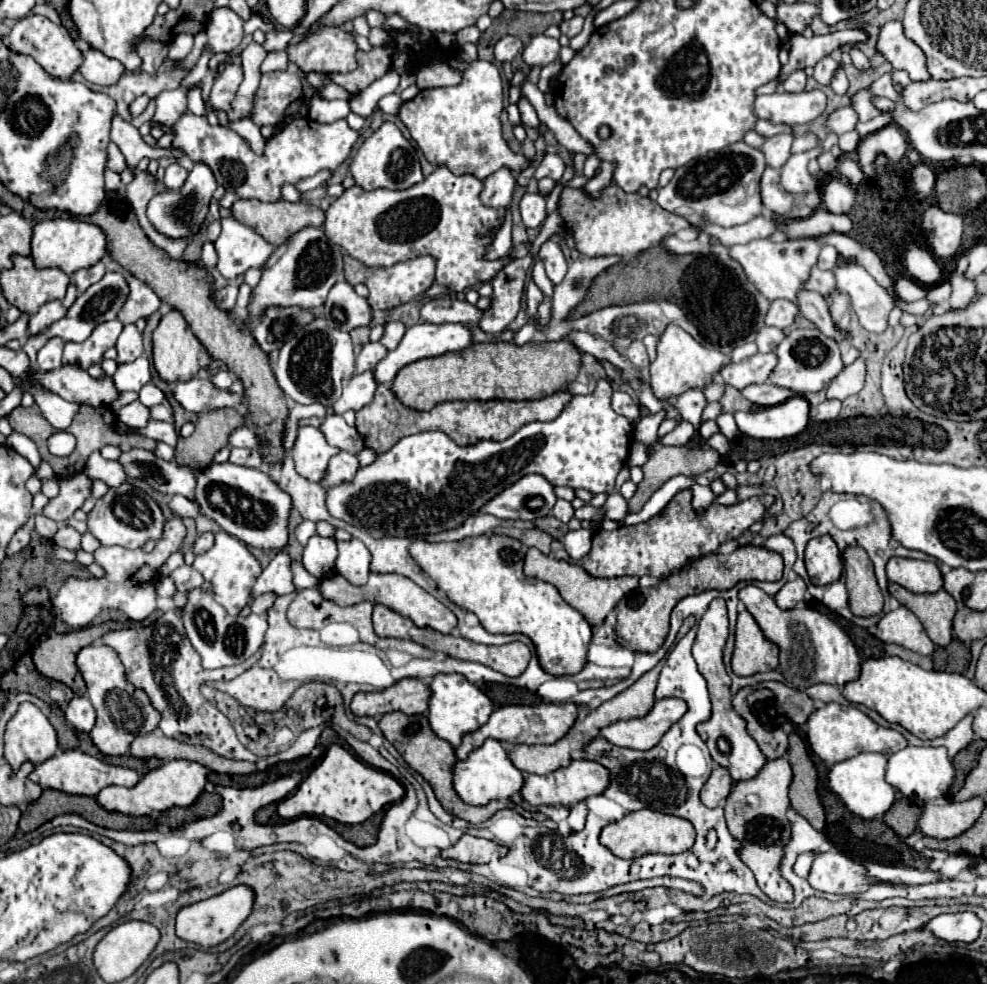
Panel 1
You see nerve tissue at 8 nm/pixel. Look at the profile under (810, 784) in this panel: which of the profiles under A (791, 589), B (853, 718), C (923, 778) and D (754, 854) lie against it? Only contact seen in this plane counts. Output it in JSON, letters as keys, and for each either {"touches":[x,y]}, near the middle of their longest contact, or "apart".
{"A":"apart","B":{"touches":[807,744]},"C":"apart","D":{"touches":[790,783]}}

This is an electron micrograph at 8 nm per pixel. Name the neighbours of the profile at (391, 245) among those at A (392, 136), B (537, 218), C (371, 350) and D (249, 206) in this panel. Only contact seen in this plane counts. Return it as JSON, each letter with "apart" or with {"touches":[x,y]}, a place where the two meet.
{"A":{"touches":[388,188]},"B":"apart","C":"apart","D":{"touches":[325,217]}}

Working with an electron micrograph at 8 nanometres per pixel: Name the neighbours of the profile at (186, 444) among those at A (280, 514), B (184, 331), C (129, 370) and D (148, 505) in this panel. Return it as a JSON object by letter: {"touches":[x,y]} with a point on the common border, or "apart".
{"A":{"touches":[205,468]},"B":{"touches":[160,376]},"C":{"touches":[150,373]},"D":"apart"}

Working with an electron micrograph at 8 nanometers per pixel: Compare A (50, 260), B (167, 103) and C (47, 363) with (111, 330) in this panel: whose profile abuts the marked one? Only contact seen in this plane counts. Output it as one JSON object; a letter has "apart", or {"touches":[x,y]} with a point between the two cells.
{"A":"apart","B":"apart","C":{"touches":[62,353]}}

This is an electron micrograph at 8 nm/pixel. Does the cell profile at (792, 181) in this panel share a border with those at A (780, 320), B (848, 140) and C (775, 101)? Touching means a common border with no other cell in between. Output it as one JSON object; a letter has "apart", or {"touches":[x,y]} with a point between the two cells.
{"A":"apart","B":"apart","C":"apart"}

